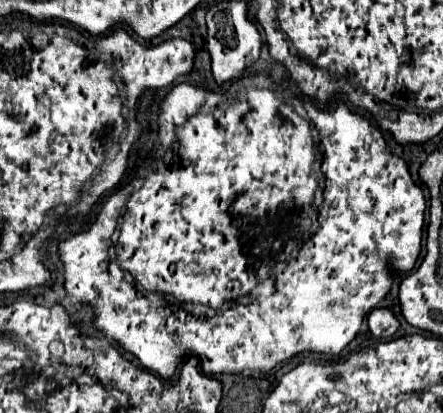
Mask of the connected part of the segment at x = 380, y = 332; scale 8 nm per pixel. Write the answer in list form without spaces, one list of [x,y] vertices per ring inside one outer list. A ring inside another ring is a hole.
[[[375,308],[369,314],[367,322],[369,322],[371,334],[377,338],[391,338],[399,328],[399,322],[389,308]]]

